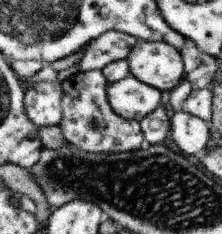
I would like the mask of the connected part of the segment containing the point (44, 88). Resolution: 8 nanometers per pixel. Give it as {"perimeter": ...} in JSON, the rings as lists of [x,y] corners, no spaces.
{"perimeter":[[[58,80],[29,84],[25,100],[27,116],[37,127],[56,126],[61,119],[63,90]]]}

